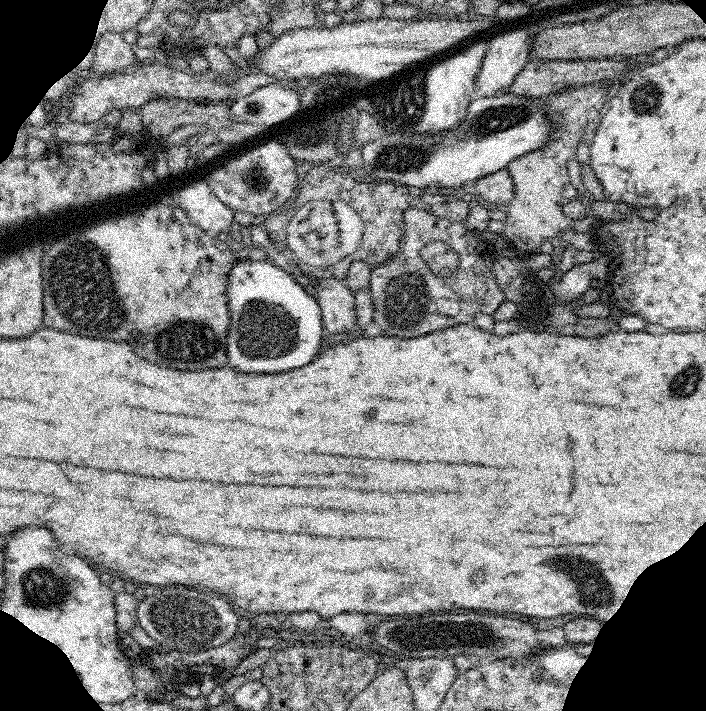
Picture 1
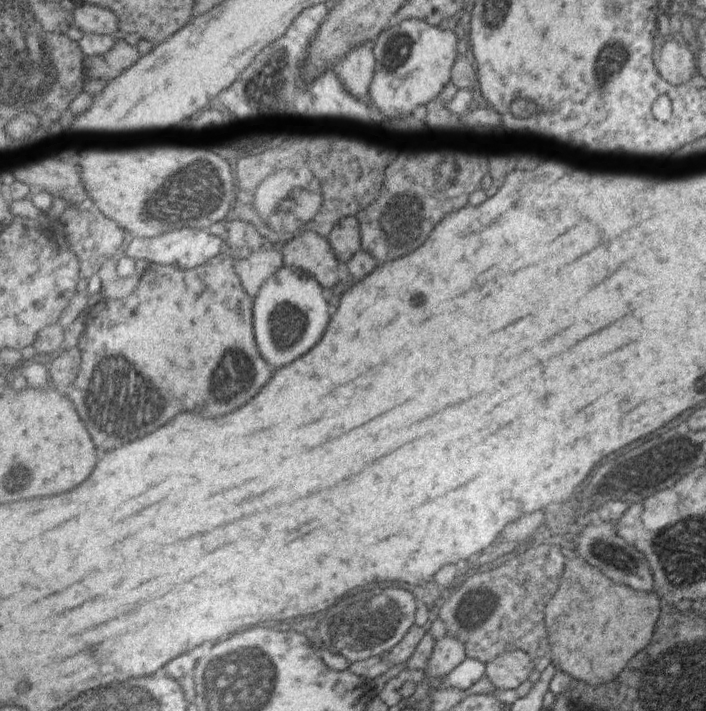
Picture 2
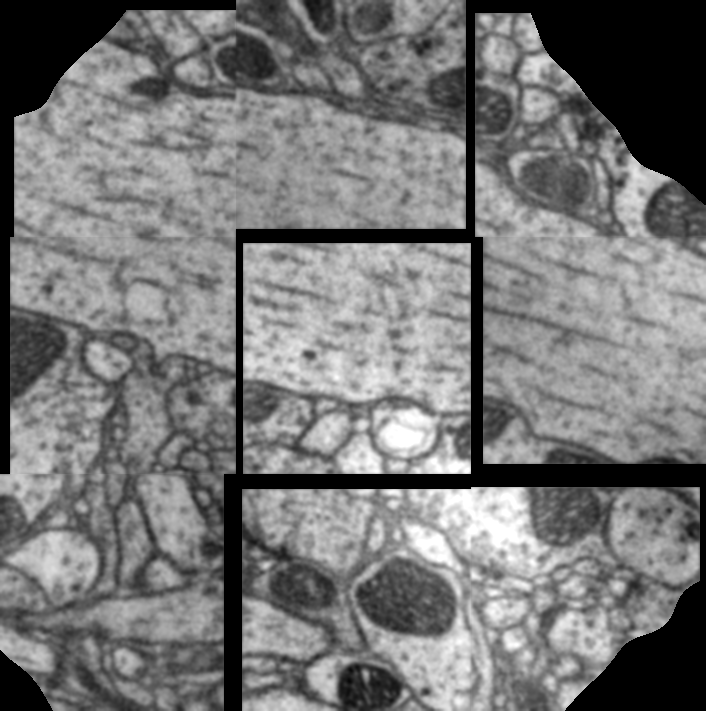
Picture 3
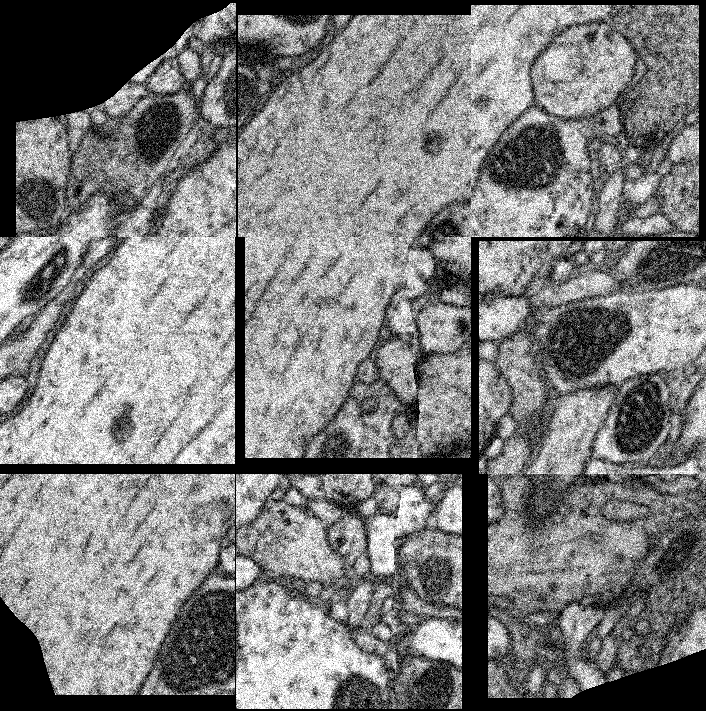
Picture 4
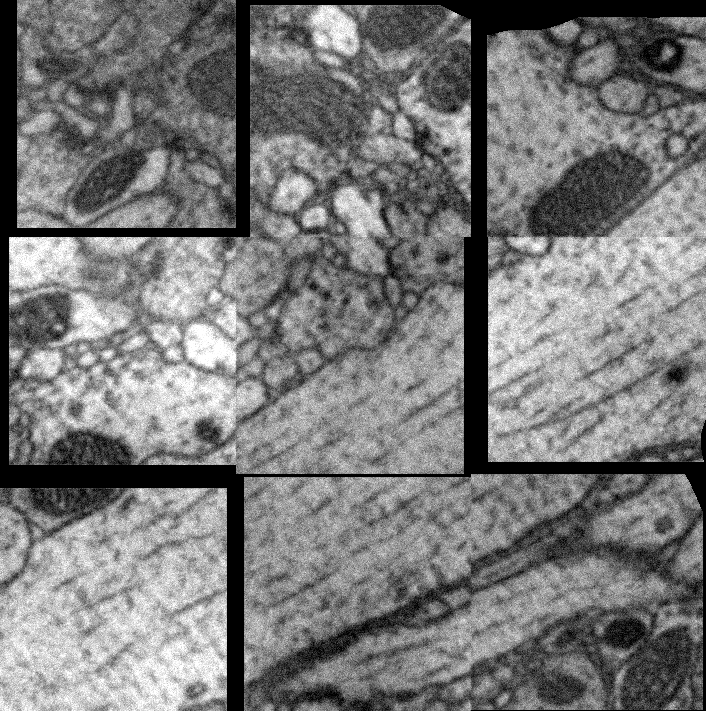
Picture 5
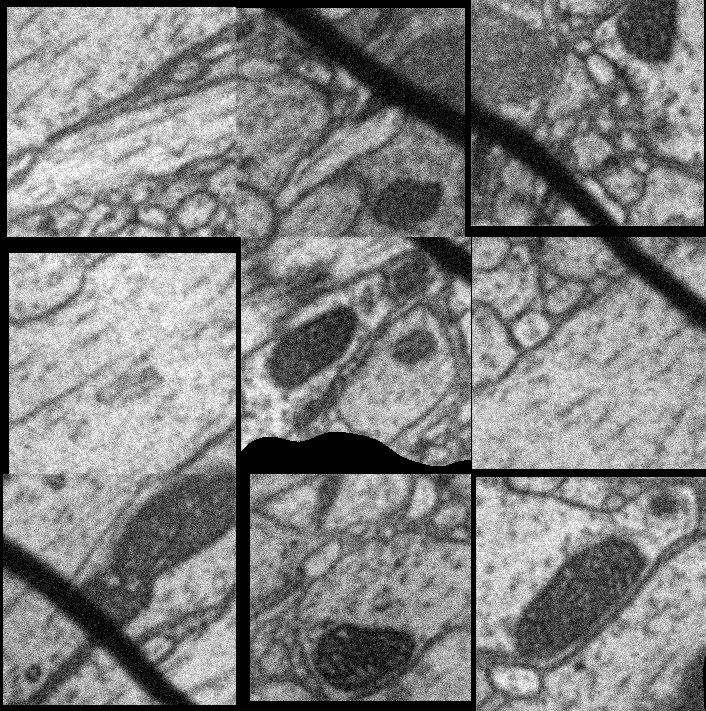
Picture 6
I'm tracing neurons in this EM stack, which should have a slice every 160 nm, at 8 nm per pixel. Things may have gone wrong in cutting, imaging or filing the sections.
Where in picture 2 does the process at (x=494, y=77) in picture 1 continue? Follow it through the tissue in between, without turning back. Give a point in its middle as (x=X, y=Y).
(x=358, y=70)

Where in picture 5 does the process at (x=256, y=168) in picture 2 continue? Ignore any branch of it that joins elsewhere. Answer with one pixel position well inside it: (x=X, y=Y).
(x=257, y=270)

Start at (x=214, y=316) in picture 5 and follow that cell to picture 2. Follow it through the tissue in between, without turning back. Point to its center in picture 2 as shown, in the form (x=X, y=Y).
(x=314, y=254)

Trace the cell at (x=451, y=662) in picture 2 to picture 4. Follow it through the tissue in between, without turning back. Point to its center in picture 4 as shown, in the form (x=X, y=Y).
(x=167, y=78)

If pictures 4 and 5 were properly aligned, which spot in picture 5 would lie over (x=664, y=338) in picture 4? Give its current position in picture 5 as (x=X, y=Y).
(x=44, y=246)

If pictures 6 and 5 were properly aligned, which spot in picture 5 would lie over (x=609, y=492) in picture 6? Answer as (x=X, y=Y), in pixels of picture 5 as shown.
(x=633, y=99)

